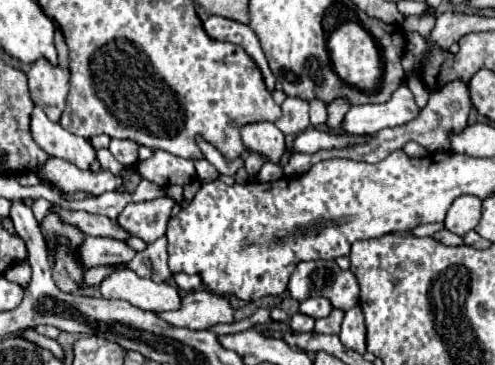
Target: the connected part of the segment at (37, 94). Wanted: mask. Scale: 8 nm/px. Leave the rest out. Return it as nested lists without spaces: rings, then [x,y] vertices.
[[[38,59],[28,73],[28,87],[34,105],[42,107],[48,119],[58,121],[70,87],[70,71],[60,65],[52,67],[48,59]]]

